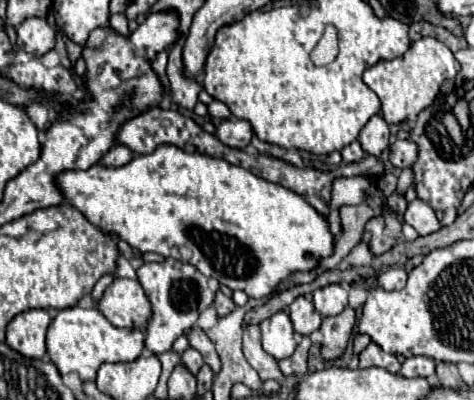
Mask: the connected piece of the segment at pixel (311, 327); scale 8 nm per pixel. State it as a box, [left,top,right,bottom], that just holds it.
[289,296,321,336]

